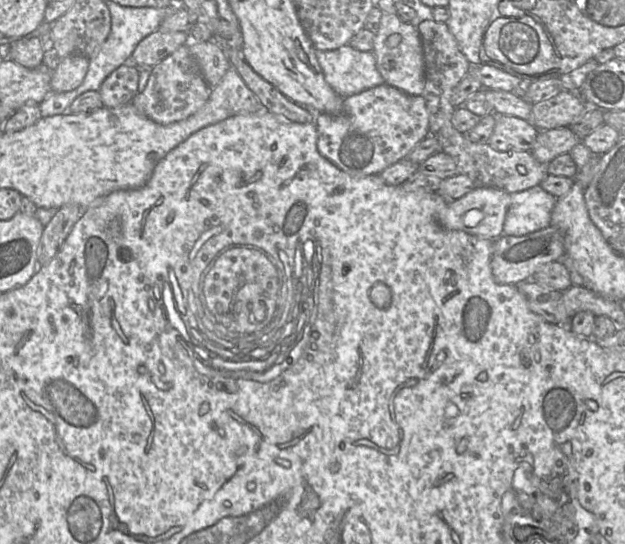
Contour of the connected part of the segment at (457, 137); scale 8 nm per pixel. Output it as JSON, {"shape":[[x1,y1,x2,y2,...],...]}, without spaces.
{"shape":[[423,16,416,21,421,37,425,86,421,94,429,114,429,131,440,144,440,150,453,157,459,174,468,176,477,188,491,187,507,192,521,192,539,185,549,174,548,164,537,161,530,151,496,151,487,143,474,143,456,130,451,122,455,107,450,98,456,85,468,73,471,63,461,52,446,23]]}

